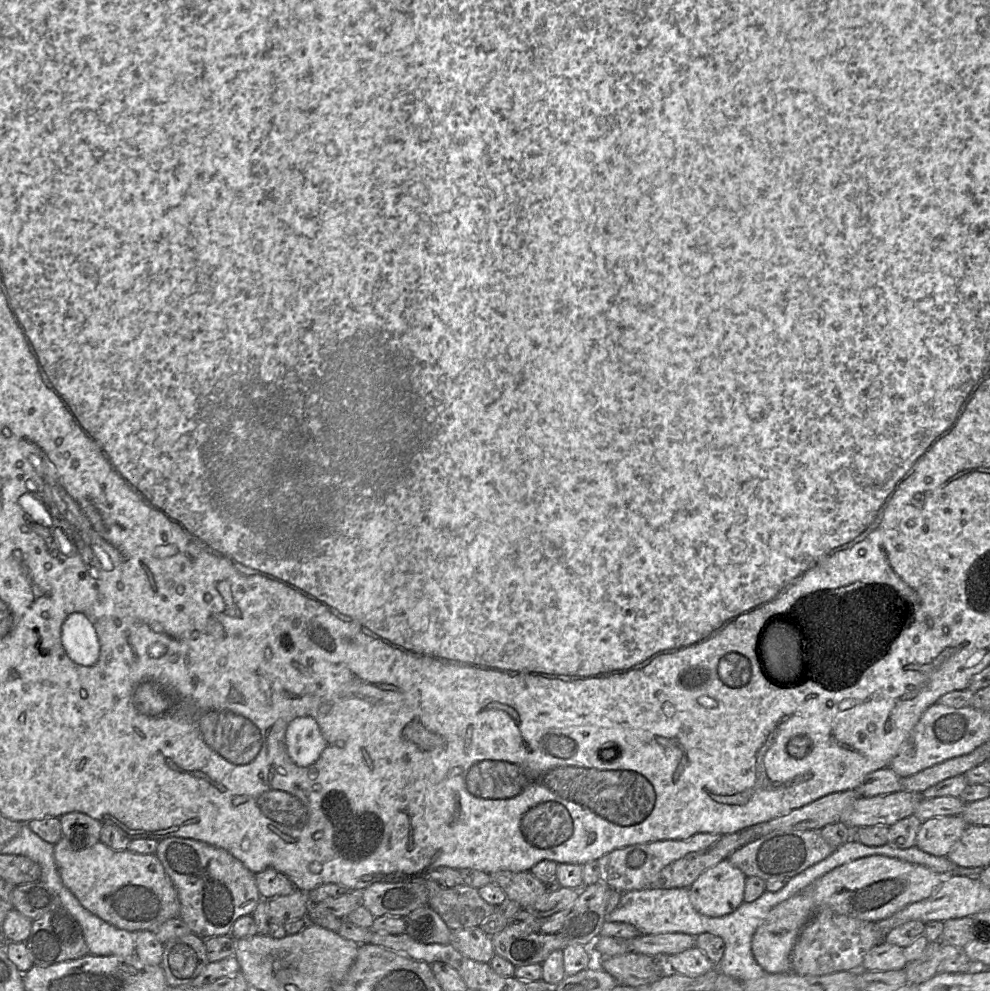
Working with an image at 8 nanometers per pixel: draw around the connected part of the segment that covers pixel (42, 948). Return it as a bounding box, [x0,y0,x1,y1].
[25,905,89,966]

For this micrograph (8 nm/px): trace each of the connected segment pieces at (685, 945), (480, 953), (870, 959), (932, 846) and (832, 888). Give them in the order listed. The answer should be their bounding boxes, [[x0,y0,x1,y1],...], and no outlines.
[[627,933,696,957],[449,927,495,963],[862,941,907,971],[916,815,968,856],[753,855,948,973]]

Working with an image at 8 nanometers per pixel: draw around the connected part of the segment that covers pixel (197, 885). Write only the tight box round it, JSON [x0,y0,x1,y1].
[155,837,262,939]

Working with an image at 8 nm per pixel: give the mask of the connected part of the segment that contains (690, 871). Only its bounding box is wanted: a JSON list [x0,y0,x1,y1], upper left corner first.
[648,826,754,888]

